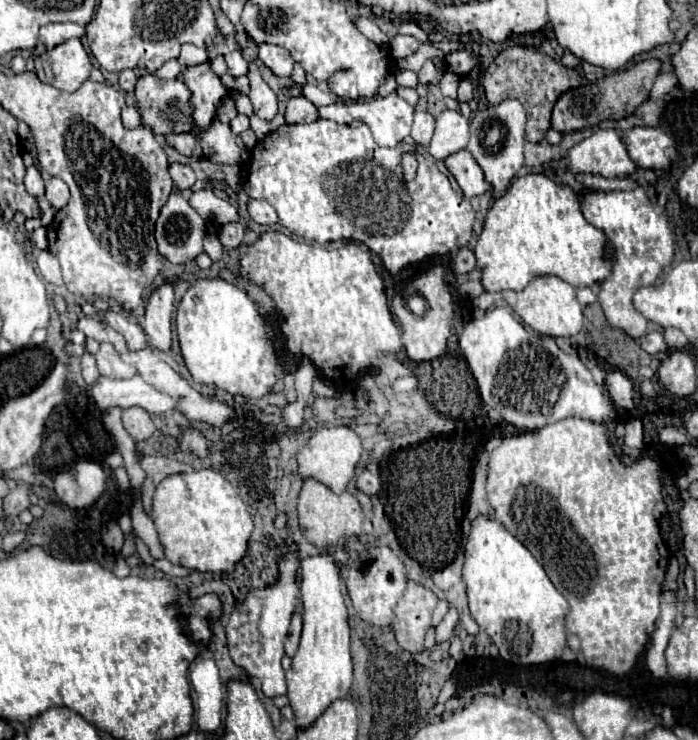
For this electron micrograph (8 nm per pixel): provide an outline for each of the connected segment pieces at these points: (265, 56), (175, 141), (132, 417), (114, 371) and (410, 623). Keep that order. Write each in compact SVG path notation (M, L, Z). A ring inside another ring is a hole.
M258 44L260 60L276 74L276 76L290 76L294 68L294 58L290 52L276 44Z
M182 132L182 134L166 134L166 144L176 148L180 154L192 158L192 156L202 156L202 148L198 142L198 134L194 132Z
M128 408L128 410L124 410L122 412L122 422L124 422L124 428L128 430L128 434L134 440L146 440L156 430L156 426L152 422L152 414L148 414L142 408Z
M106 342L100 344L100 350L96 352L96 362L98 362L100 374L106 374L106 376L124 378L124 376L136 374L134 366L122 362L122 358L118 358L118 352L114 350L114 346L110 346Z
M422 584L408 588L408 592L402 596L402 600L396 606L394 632L398 644L404 650L412 654L424 650L424 634L430 628L434 606L436 594L426 590Z

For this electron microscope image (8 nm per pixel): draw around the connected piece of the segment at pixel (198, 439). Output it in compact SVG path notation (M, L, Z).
M188 428L184 434L180 434L180 442L182 442L182 450L192 452L200 458L204 458L210 452L208 450L208 440L204 438L204 434L194 430L194 428Z

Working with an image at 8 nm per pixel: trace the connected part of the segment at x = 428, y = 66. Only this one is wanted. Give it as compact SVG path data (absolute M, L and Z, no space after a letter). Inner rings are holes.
M426 60L426 64L422 66L422 70L418 72L419 82L422 84L432 84L432 82L440 82L440 78L442 78L442 70L438 70L436 66L434 66L434 62L432 60Z

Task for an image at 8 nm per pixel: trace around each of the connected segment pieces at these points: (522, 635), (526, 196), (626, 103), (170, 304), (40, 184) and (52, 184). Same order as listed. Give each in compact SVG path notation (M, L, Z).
M478 518L478 522L474 522L470 530L470 538L466 544L464 582L472 618L478 622L480 630L490 636L504 660L512 664L546 664L562 656L562 650L566 648L564 618L568 614L568 602L554 588L536 558L494 518Z
M544 174L516 178L506 196L492 202L474 254L488 292L524 290L536 276L558 276L574 288L592 286L610 276L614 258L606 258L610 240L584 220L580 196Z
M648 58L624 72L606 76L604 90L598 84L586 84L586 86L580 86L580 88L574 88L574 90L562 94L552 110L552 128L558 130L560 134L568 134L568 132L576 132L582 128L592 128L598 122L602 122L602 118L604 120L622 120L626 116L632 116L634 110L642 102L648 100L648 92L658 76L658 70L660 70L660 62L656 58Z
M164 282L150 294L148 304L146 304L144 332L146 332L152 348L158 348L164 352L170 350L172 310L174 310L174 286L172 286L172 282Z
M30 166L30 168L26 170L24 186L26 186L26 190L28 190L32 196L36 196L36 198L44 194L44 180L42 180L42 176L40 176L40 172L38 172L36 166Z
M52 178L52 180L46 184L46 200L48 200L56 210L60 210L62 206L66 206L68 200L70 200L70 190L68 190L66 182L60 180L60 178Z

